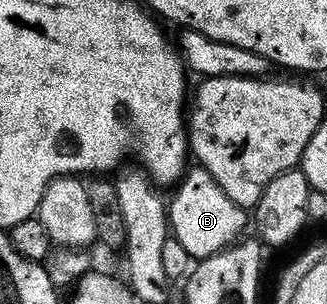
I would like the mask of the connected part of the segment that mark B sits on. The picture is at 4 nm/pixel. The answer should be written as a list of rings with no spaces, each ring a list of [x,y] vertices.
[[[192,166],[174,191],[175,196],[169,199],[169,227],[173,238],[181,241],[185,253],[189,253],[192,260],[208,259],[210,255],[232,246],[244,234],[243,226],[249,223],[248,212],[225,197],[225,189],[211,179],[204,167]]]

